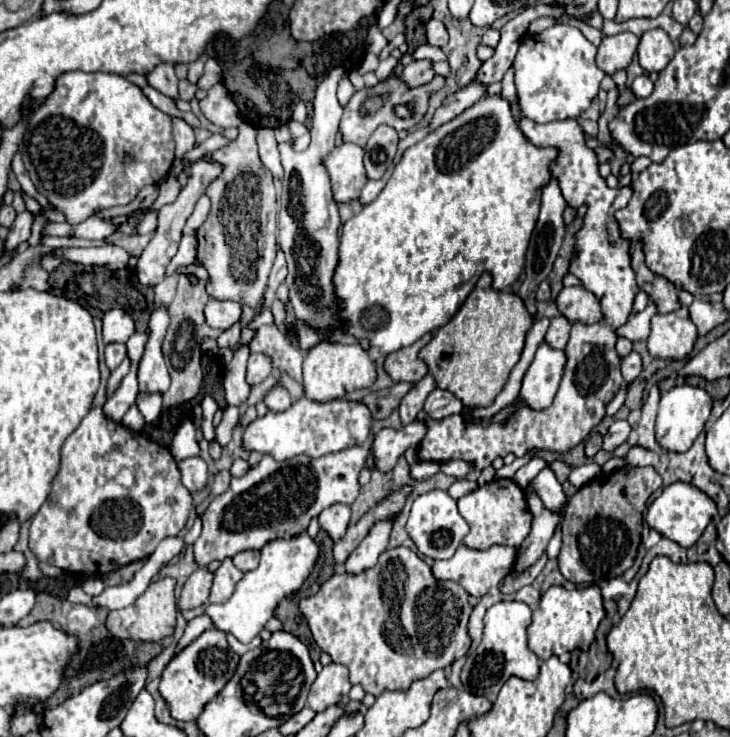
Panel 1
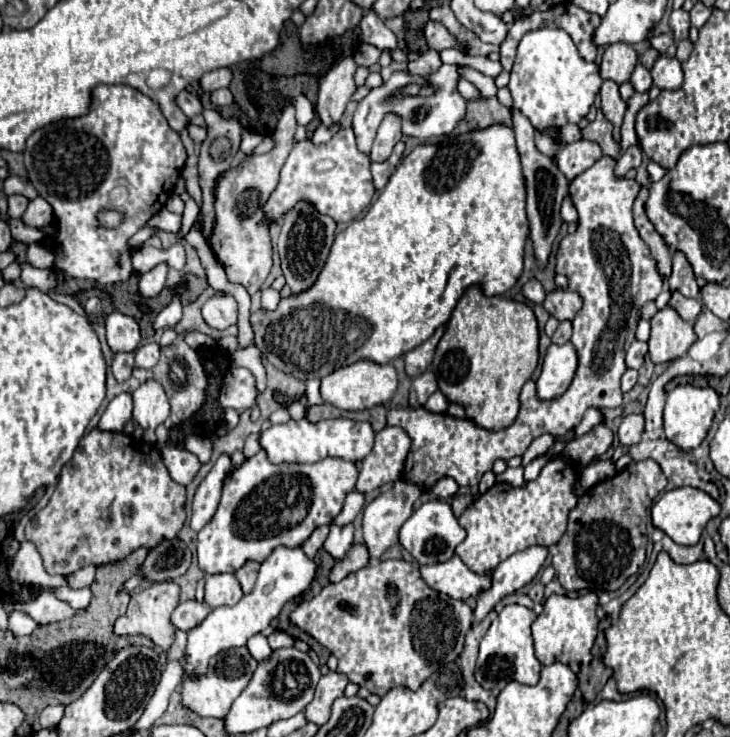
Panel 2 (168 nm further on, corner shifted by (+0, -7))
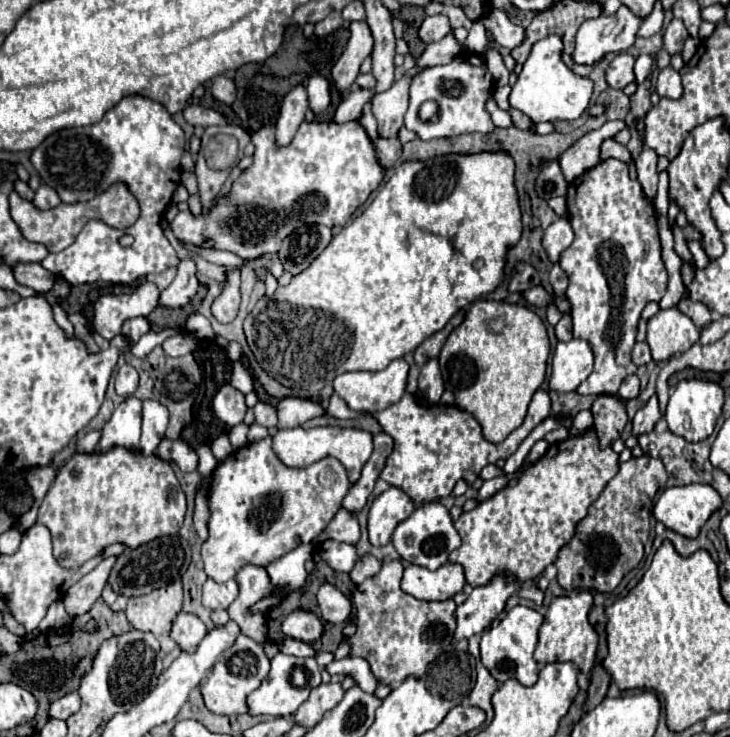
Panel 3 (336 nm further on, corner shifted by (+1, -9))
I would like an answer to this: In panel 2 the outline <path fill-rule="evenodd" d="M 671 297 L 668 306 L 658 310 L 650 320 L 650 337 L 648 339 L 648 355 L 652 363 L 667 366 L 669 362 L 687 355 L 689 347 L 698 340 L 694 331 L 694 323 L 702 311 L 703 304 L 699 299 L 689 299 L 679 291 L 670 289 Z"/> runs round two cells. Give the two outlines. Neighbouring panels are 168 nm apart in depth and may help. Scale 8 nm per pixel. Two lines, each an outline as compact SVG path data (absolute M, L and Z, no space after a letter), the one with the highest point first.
M670 289L670 293L671 297L669 298L668 306L675 309L683 321L694 324L703 308L701 301L699 299L689 299L674 289Z
M671 306L658 310L650 320L648 355L652 363L667 366L669 362L687 355L689 347L698 340L694 324L679 317Z

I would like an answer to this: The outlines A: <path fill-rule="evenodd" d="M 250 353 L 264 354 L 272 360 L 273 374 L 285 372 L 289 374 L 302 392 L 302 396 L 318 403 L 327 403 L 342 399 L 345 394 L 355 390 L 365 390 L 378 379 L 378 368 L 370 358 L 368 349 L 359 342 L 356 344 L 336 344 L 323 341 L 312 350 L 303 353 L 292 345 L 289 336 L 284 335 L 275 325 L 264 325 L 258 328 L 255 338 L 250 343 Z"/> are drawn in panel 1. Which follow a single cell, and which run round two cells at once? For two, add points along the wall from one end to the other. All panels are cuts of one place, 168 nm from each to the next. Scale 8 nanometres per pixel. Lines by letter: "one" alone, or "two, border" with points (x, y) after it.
A: two, border (305, 353), (301, 364), (302, 383), (300, 387)

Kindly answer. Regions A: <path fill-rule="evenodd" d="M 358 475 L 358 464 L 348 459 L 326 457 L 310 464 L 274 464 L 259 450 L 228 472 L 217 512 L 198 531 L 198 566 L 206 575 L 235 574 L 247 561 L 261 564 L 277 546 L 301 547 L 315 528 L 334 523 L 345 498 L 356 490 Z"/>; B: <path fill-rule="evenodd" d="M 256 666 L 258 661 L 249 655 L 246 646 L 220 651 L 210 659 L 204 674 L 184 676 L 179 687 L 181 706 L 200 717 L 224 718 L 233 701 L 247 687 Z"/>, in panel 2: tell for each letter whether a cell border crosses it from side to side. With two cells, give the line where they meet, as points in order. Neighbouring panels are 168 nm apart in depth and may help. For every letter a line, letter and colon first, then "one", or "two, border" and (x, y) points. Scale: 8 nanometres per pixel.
A: one
B: one

